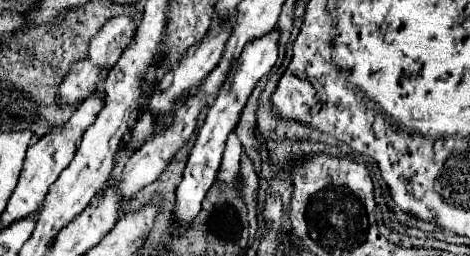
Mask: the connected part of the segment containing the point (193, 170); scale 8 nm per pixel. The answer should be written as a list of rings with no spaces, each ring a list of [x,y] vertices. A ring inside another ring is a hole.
[[[275,27],[275,31],[263,35],[261,39],[253,39],[251,43],[247,43],[247,47],[243,47],[243,53],[239,55],[239,59],[233,63],[233,67],[227,75],[227,81],[219,89],[215,103],[207,109],[203,127],[197,133],[195,147],[189,153],[189,161],[187,161],[185,171],[183,171],[183,181],[177,187],[177,207],[175,207],[173,223],[187,227],[187,223],[191,223],[191,219],[201,211],[201,203],[205,199],[205,193],[209,191],[209,187],[213,185],[213,181],[217,177],[227,135],[237,127],[241,109],[245,107],[245,103],[247,103],[253,87],[257,85],[257,81],[263,75],[267,75],[277,61],[277,55],[279,55],[277,41],[279,41],[279,29]]]

